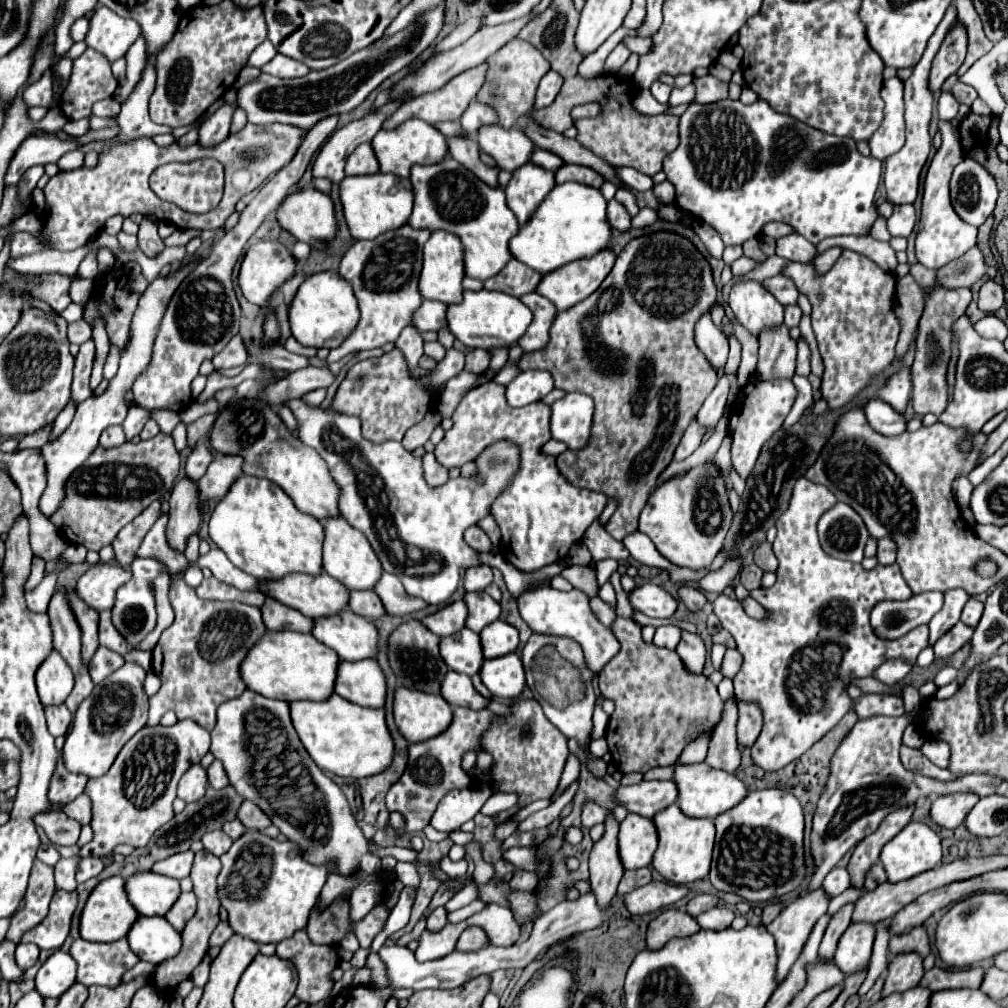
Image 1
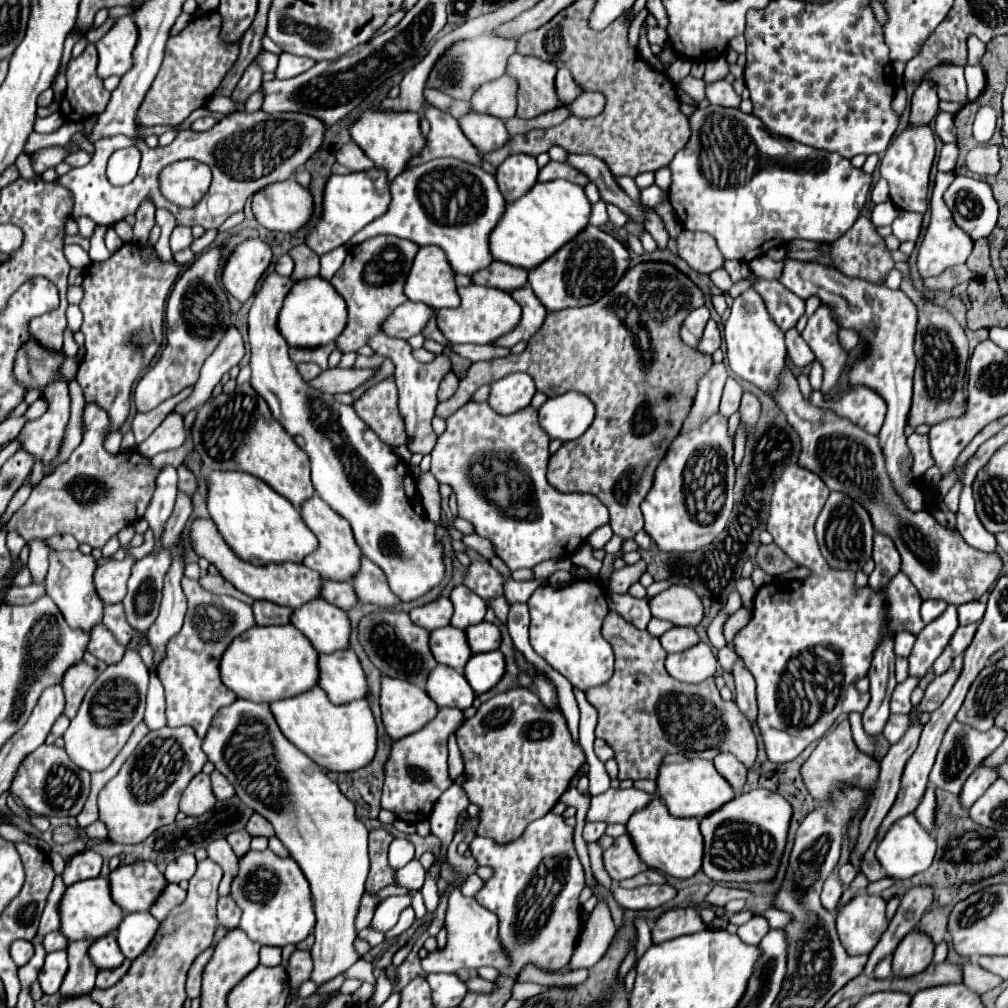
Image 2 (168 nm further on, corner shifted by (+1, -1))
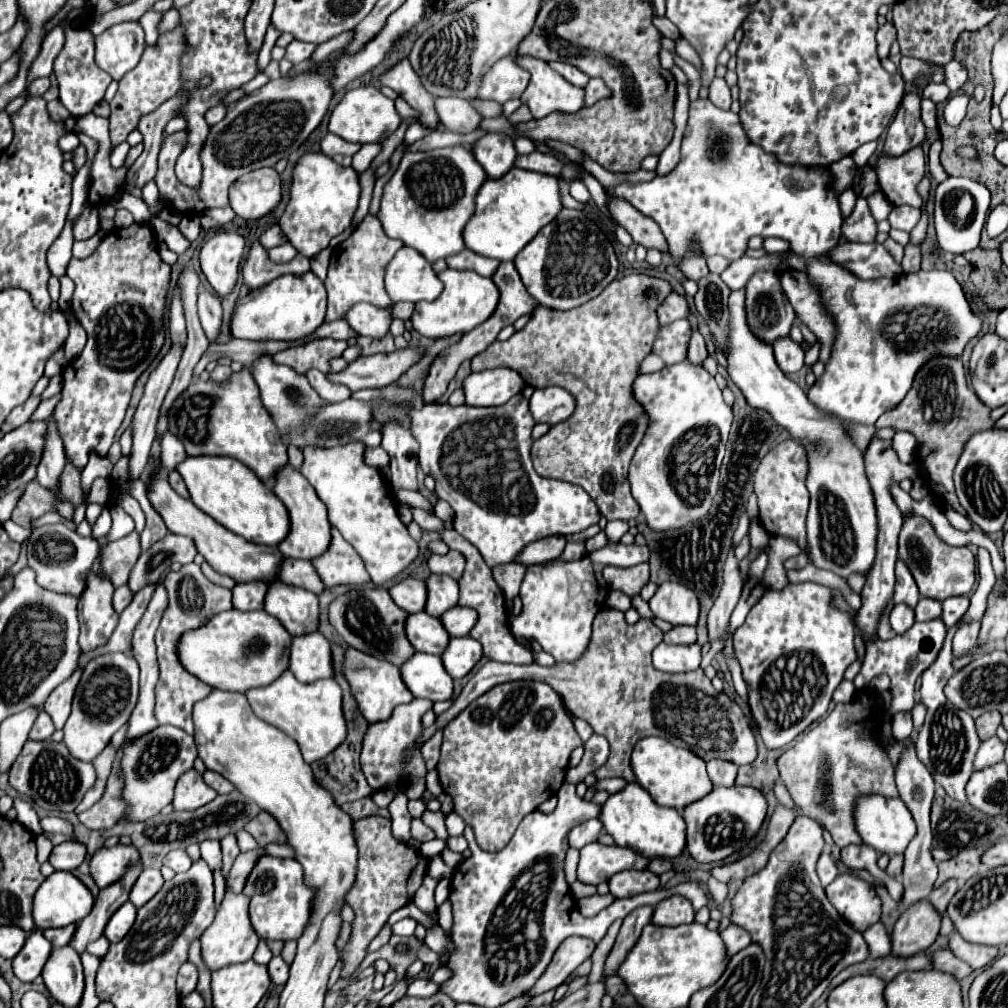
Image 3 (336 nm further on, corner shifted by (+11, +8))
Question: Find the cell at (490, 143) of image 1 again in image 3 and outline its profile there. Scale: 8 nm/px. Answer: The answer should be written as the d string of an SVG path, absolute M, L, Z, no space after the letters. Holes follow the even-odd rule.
M439 97L435 101L435 109L443 127L453 133L473 133L483 121L483 117L465 99Z

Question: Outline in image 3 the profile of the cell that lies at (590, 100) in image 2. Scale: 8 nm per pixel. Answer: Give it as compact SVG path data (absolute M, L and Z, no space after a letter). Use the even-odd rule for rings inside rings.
M591 79L587 83L587 87L585 87L585 105L591 107L591 105L595 105L599 99L603 99L607 95L609 95L609 89L603 83L603 79Z

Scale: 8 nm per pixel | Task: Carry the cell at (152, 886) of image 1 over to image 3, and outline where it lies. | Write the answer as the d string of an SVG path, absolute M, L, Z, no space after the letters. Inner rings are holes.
M115 845L115 847L101 847L91 857L91 877L95 879L99 889L105 889L105 885L113 885L113 881L121 881L125 869L129 865L137 865L141 861L141 855L133 845Z

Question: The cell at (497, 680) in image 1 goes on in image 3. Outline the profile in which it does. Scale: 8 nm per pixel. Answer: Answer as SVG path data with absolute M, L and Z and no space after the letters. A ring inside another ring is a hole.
M455 637L449 641L447 651L443 653L443 665L453 679L465 677L483 657L481 643L473 637Z

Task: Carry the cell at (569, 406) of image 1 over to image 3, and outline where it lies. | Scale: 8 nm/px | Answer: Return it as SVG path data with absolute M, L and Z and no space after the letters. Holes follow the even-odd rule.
M557 385L535 389L529 399L529 409L535 423L557 425L561 421L567 421L567 417L573 413L575 397L567 389Z

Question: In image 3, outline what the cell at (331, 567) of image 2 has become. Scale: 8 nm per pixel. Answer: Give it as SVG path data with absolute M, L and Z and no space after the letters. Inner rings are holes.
M287 465L285 469L281 469L281 473L277 473L273 491L285 503L285 507L289 509L289 517L291 517L291 531L289 531L287 539L281 541L279 551L285 557L291 557L291 559L313 561L313 557L321 557L321 553L325 553L325 549L329 549L331 523L329 523L329 517L327 517L325 503L317 497L311 483L297 469Z

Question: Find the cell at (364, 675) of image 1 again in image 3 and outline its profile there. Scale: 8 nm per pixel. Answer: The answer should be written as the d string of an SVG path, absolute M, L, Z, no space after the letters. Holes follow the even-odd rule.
M321 633L293 637L289 651L289 671L293 671L293 675L303 683L333 679L335 671L331 643Z

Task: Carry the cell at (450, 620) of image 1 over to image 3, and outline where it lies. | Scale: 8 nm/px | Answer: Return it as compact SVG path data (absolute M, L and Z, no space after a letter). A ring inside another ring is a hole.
M407 577L403 579L401 583L393 585L389 589L393 601L405 609L407 613L419 613L419 611L425 611L425 601L427 601L427 585L425 581L419 581L419 579L413 579L413 577Z

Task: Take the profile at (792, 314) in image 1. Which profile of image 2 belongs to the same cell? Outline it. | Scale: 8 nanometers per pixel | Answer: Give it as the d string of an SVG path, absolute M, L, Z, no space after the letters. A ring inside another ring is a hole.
M795 328L785 332L785 344L787 344L787 358L793 366L803 370L805 366L809 366L815 360L811 348L805 344L805 340L801 338L801 334Z

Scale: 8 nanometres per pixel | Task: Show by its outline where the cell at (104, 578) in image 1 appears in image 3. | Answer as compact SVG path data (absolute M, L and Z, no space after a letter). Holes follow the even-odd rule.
M133 531L123 539L117 539L105 547L101 547L101 575L113 583L113 587L121 587L129 579L129 571L141 553L139 535Z

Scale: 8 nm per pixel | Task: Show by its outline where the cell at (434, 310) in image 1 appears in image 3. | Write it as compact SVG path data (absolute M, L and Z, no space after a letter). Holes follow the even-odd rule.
M355 305L347 313L347 323L359 333L367 337L385 337L389 333L393 321L393 305L389 309L377 309L375 305Z

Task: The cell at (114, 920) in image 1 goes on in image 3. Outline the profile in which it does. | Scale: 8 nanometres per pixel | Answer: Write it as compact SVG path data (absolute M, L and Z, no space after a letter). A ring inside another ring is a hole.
M55 871L41 883L41 887L35 893L33 921L39 929L65 927L65 925L71 925L71 923L79 923L93 909L93 901L95 901L95 897L91 893L91 889L83 881L79 881L73 873Z

